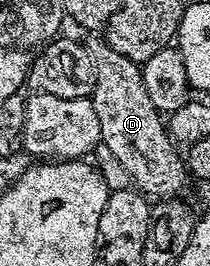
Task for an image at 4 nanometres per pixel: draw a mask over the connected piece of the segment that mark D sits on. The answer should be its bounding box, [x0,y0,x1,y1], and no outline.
[92,41,188,196]

